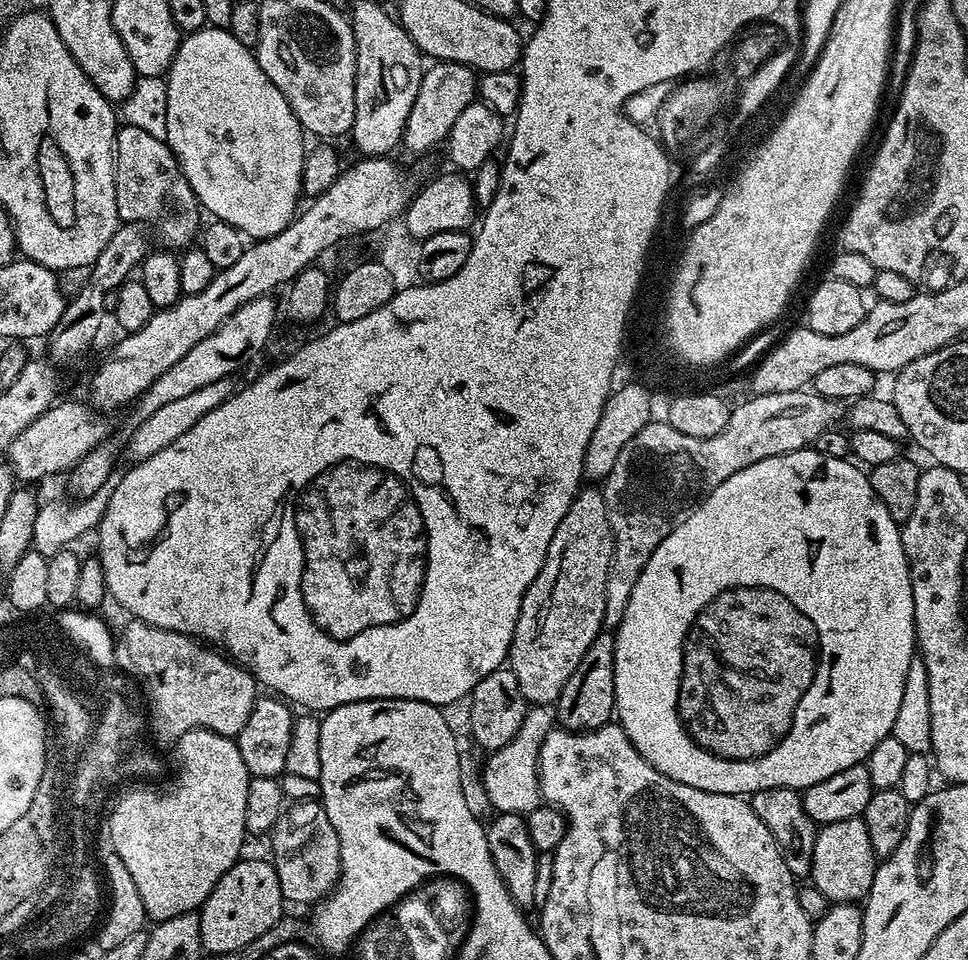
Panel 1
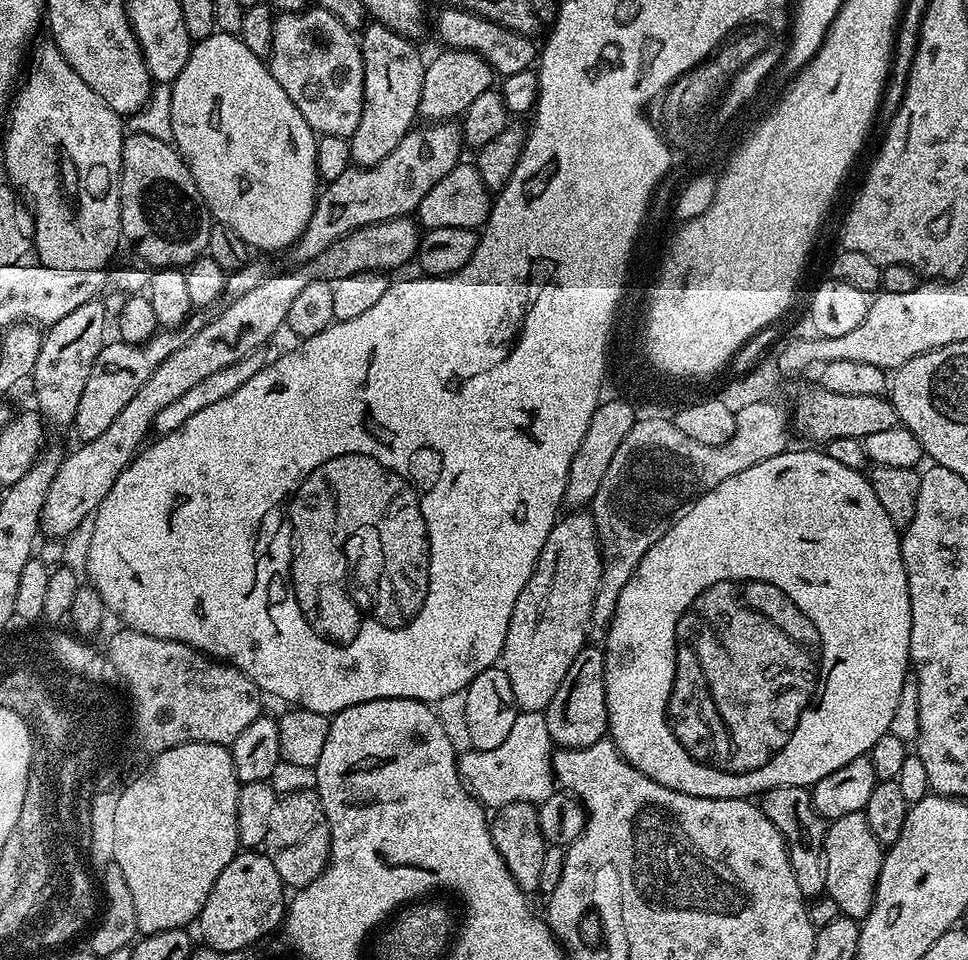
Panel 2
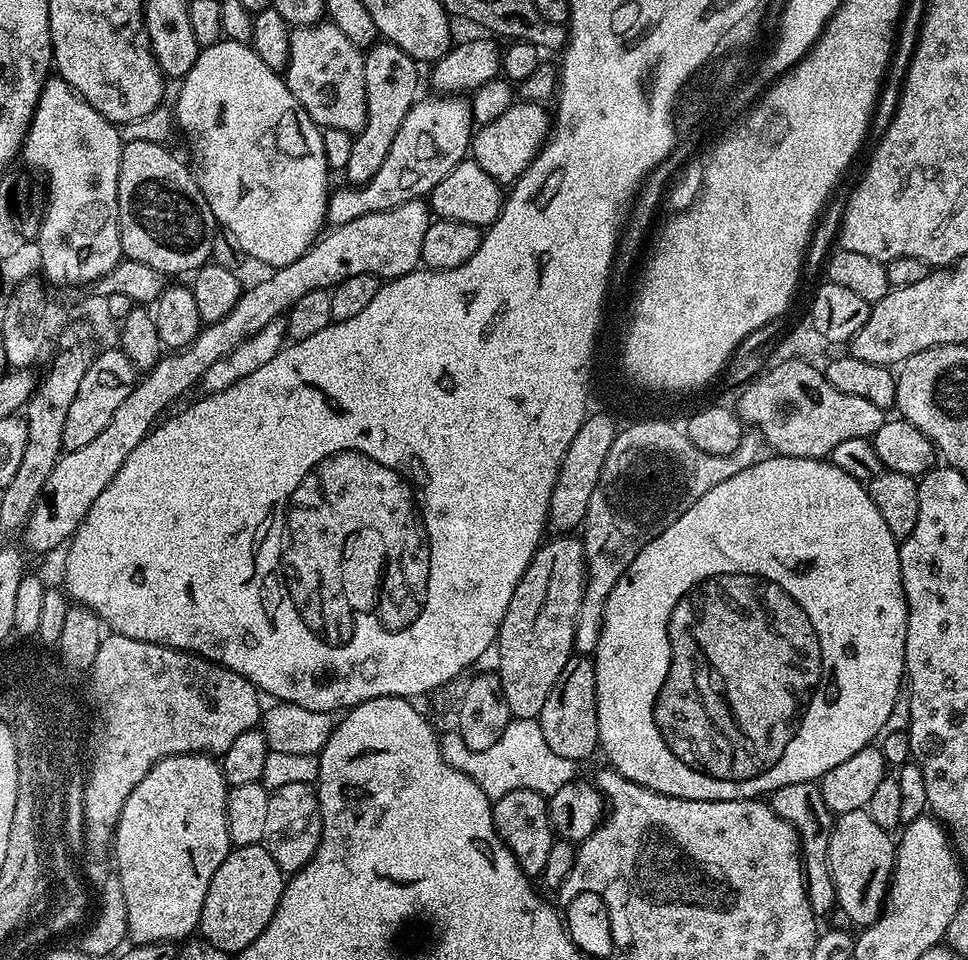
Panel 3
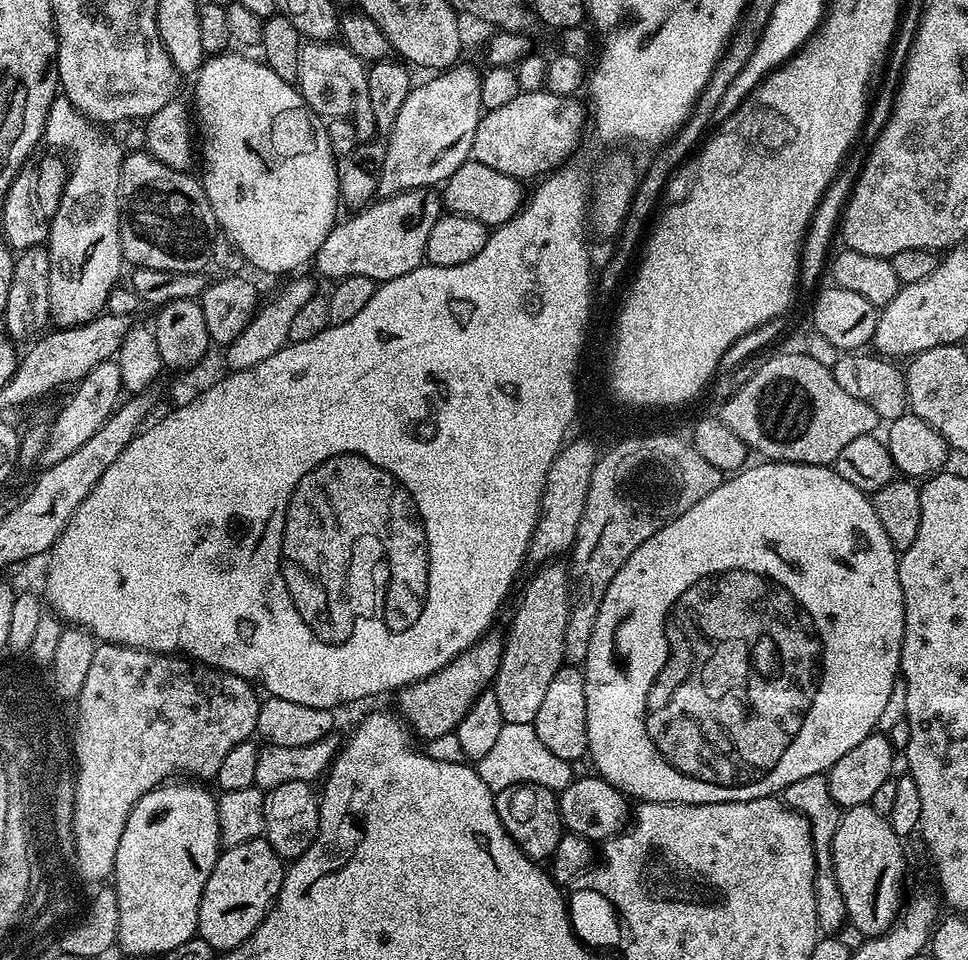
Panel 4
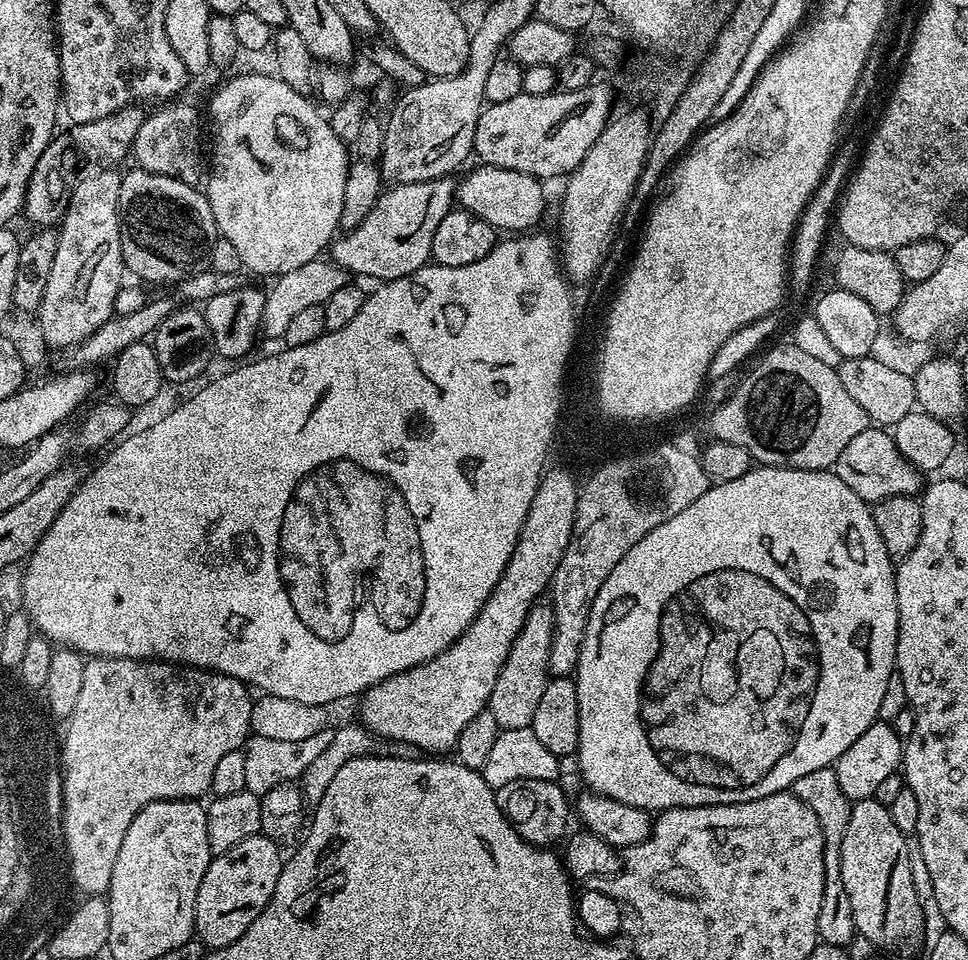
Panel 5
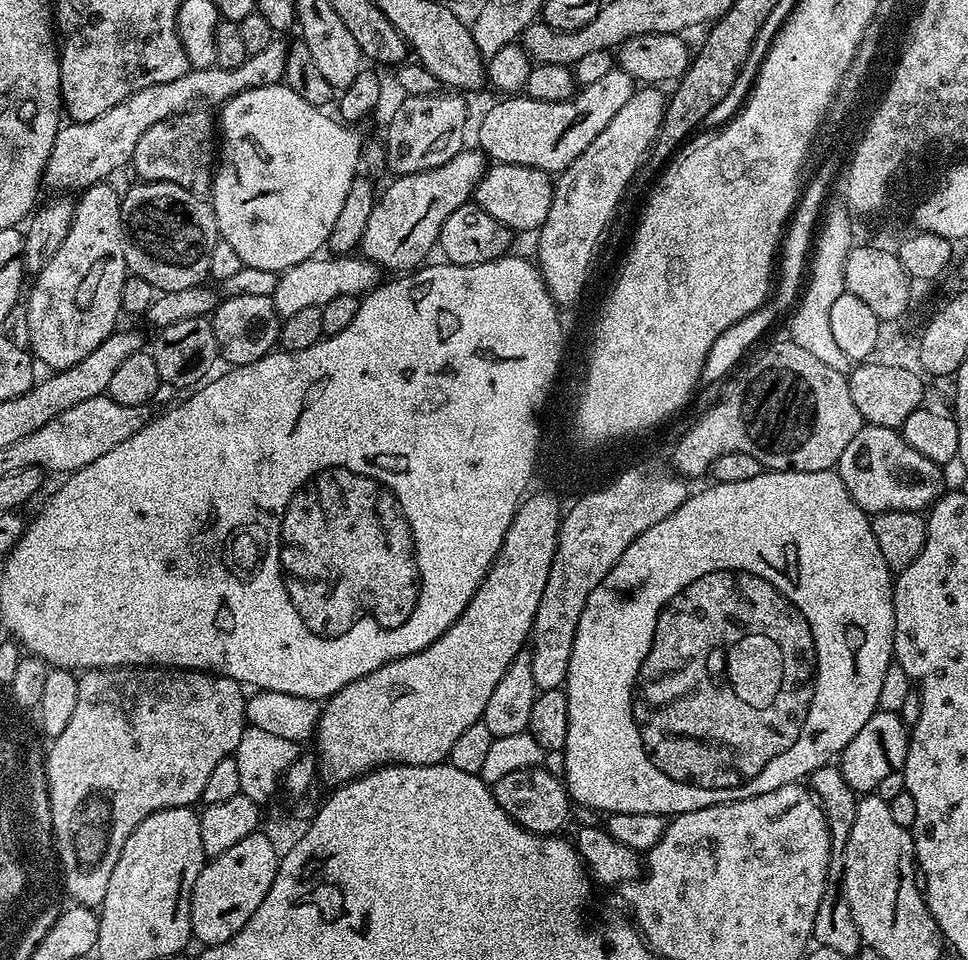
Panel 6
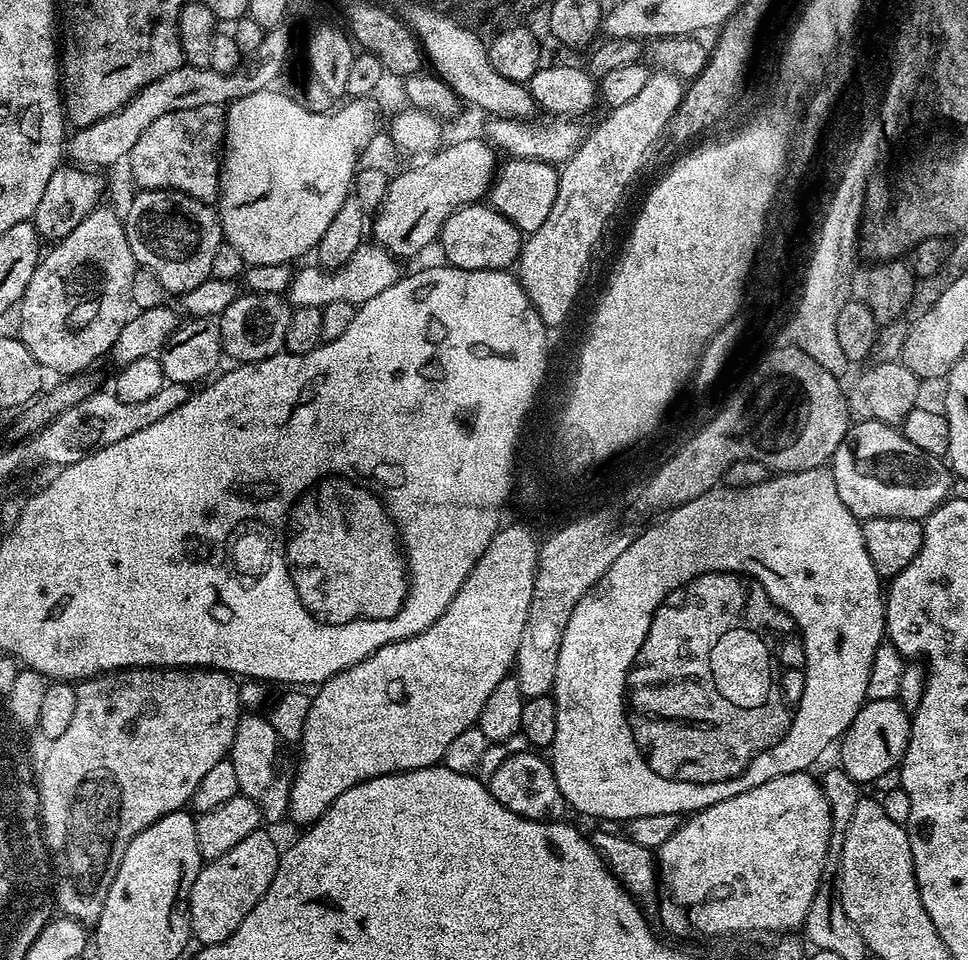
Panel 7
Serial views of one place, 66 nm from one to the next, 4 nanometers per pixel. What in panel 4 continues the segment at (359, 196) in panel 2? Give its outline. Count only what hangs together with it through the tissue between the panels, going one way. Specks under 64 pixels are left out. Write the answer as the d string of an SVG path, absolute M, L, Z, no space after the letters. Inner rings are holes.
M464 63L433 75L436 77L425 84L417 83L406 102L402 102L392 129L386 134L386 158L378 182L381 197L443 185L471 157L474 130L478 130L482 115L482 72Z

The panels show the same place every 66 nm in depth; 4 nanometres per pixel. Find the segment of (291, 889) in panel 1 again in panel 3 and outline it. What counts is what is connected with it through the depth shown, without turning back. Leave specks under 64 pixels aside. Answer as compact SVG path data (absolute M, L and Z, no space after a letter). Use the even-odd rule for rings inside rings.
M294 782L278 787L270 794L266 813L267 834L264 845L279 868L291 874L304 868L316 853L321 840L320 804L315 787L308 783Z

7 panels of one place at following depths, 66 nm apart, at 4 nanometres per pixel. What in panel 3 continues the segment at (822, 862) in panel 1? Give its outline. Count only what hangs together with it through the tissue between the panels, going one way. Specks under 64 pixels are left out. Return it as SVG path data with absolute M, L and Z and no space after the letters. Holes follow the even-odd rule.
M867 808L842 812L835 817L828 847L830 874L834 878L837 905L850 914L853 925L867 926L880 917L896 865L896 845L893 833L878 826Z

